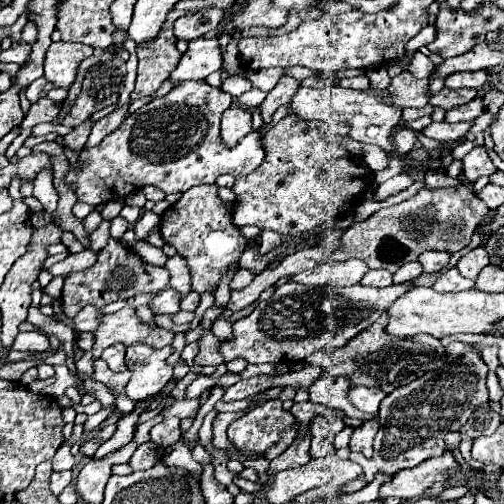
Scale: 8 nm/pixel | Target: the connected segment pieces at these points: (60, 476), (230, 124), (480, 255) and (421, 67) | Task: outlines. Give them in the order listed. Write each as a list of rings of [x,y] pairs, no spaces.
[[[61,471],[61,473],[53,473],[51,475],[51,491],[55,493],[55,495],[59,495],[69,483],[71,483],[71,471]]]
[[[237,105],[229,107],[221,117],[221,141],[225,147],[235,147],[247,133],[251,133],[251,113]]]
[[[481,245],[475,247],[473,251],[465,253],[465,255],[457,261],[459,273],[461,273],[463,277],[467,277],[467,279],[477,279],[479,271],[481,271],[483,267],[487,267],[487,265],[489,265],[489,255],[487,255],[487,251],[485,251]]]
[[[417,51],[417,53],[413,55],[413,59],[409,61],[409,65],[407,65],[407,71],[413,73],[415,77],[427,79],[429,73],[433,71],[433,63],[429,61],[429,57],[425,57],[421,51]]]

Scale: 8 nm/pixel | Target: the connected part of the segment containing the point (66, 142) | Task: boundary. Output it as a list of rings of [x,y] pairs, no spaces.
[[[85,121],[85,123],[81,123],[79,127],[75,127],[69,135],[65,135],[63,139],[61,139],[61,145],[63,147],[67,147],[67,149],[71,149],[71,151],[81,151],[83,149],[83,145],[87,143],[87,137],[89,137],[89,131],[91,131],[91,121]]]

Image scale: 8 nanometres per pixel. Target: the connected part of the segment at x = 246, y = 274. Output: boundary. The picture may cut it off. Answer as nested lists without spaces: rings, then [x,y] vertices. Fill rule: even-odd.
[[[240,268],[232,279],[231,291],[246,287],[254,280],[254,278],[255,275],[251,271]]]

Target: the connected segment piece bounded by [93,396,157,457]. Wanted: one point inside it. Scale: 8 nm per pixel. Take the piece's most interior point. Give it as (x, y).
(126, 427)

